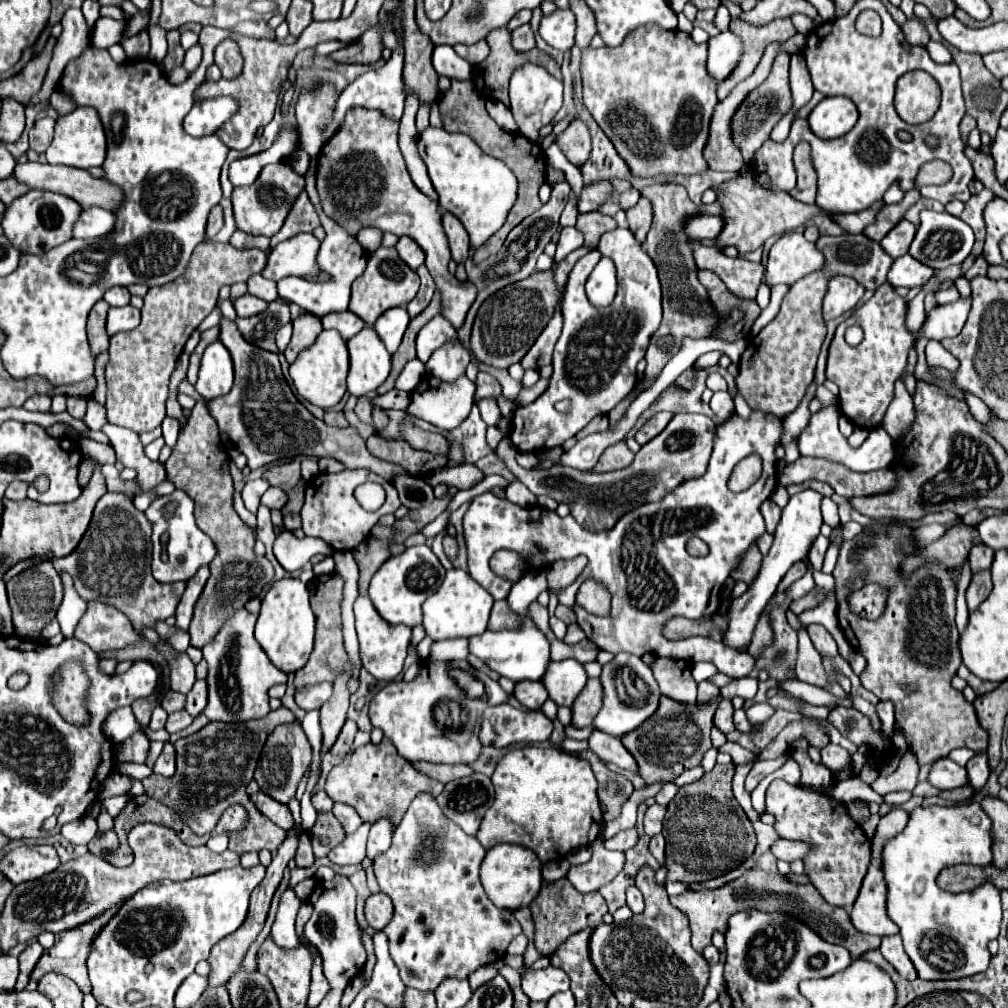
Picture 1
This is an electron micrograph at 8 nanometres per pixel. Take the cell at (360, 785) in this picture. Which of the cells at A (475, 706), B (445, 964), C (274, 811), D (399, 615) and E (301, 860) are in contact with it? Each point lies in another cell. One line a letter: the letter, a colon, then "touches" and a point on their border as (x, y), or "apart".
A: touches (397, 751)
B: touches (410, 804)
C: apart
D: apart
E: apart

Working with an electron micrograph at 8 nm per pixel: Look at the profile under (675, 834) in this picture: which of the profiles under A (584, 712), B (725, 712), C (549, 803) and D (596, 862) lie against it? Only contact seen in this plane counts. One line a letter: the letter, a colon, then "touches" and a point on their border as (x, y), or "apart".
A: apart
B: apart
C: apart
D: apart

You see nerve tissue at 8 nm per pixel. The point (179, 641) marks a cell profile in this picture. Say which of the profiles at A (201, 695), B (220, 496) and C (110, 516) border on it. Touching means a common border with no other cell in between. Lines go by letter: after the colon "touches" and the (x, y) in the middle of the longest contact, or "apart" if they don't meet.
A: apart
B: touches (189, 636)
C: touches (157, 622)

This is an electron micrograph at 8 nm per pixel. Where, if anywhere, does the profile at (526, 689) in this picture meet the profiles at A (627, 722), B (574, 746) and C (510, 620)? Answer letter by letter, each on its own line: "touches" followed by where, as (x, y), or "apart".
A: apart
B: apart
C: apart

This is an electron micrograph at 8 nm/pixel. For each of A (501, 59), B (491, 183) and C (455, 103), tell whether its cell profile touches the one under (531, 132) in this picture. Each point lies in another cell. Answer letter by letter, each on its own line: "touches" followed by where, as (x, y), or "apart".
A: touches (524, 64)
B: apart
C: touches (527, 137)

